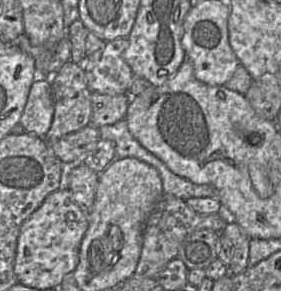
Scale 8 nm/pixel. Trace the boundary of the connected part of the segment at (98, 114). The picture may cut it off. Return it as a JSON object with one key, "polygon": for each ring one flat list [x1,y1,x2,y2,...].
{"polygon":[[92,93,92,116,88,126,100,128,105,125,112,125,120,120,125,120,128,106,130,104,129,94,105,95]]}

